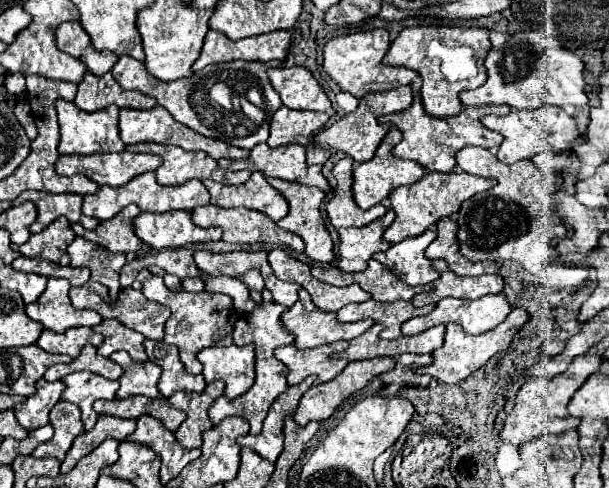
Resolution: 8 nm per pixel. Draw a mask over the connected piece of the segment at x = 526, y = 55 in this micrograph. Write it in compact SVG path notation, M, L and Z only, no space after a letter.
M519 31L511 35L505 49L489 51L485 59L487 83L473 91L459 93L465 107L481 105L509 105L513 109L539 109L543 105L555 107L585 107L585 81L583 81L583 61L569 53L553 35L545 31Z

